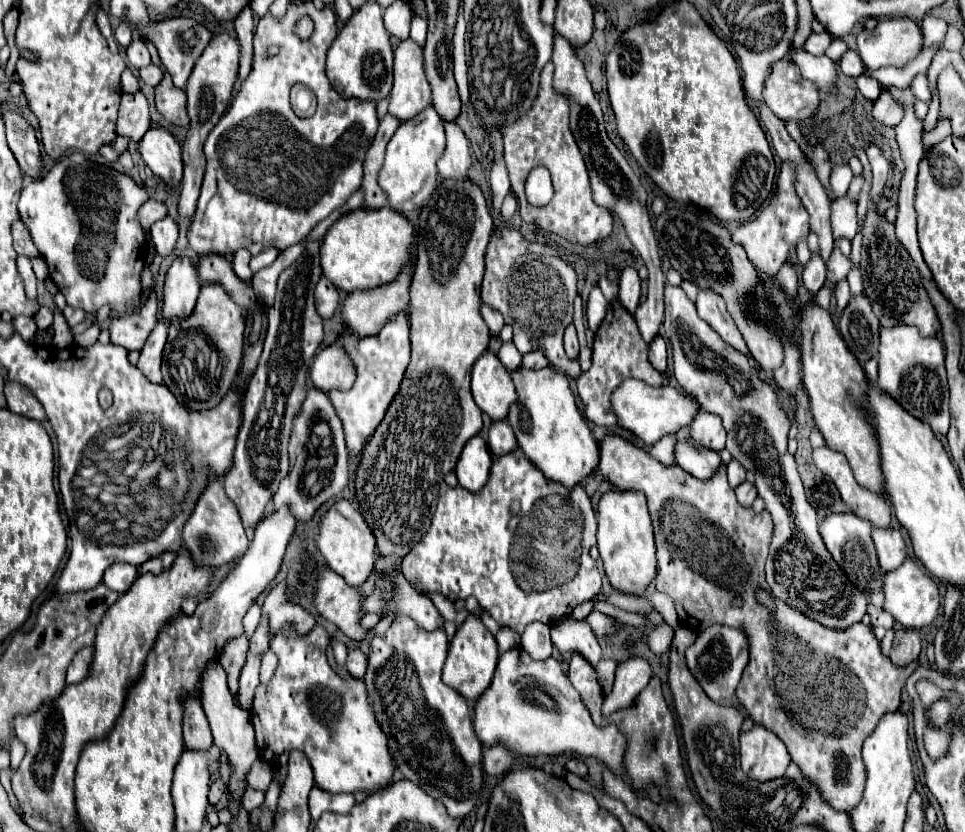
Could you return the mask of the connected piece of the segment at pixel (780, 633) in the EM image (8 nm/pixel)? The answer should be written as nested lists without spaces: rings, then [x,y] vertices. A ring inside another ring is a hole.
[[[606,436],[600,442],[598,470],[618,490],[636,490],[646,494],[658,550],[656,590],[672,598],[680,622],[694,632],[702,632],[710,624],[726,624],[746,632],[750,660],[736,688],[740,704],[746,708],[754,724],[774,730],[776,736],[780,736],[792,762],[796,762],[802,774],[818,786],[824,800],[832,808],[848,812],[860,802],[864,792],[866,778],[860,756],[862,742],[872,734],[884,714],[900,708],[902,688],[906,678],[918,668],[918,662],[898,668],[882,654],[870,626],[854,624],[848,630],[826,628],[772,596],[770,586],[764,580],[764,562],[774,522],[766,510],[756,514],[752,508],[746,508],[736,500],[734,488],[726,480],[724,462],[710,480],[698,480],[678,466],[660,464],[646,450],[622,440],[620,436]],[[758,588],[766,590],[774,600],[774,614],[756,600]],[[736,598],[742,600],[742,606],[734,606]]]

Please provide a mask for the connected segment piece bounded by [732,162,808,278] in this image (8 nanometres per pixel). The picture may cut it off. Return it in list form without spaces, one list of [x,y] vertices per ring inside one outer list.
[[[782,164],[778,180],[776,180],[776,192],[772,196],[772,202],[768,208],[760,212],[758,218],[740,224],[734,230],[732,240],[736,244],[742,244],[746,254],[750,256],[750,262],[756,266],[758,274],[762,278],[774,278],[780,266],[786,262],[790,248],[796,246],[798,238],[808,234],[808,212],[798,200],[798,194],[794,190],[794,166],[792,164]]]

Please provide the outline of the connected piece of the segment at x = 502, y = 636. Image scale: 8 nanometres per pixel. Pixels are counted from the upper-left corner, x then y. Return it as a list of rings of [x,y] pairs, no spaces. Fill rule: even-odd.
[[[502,628],[496,634],[496,642],[498,642],[498,652],[506,652],[510,648],[518,648],[520,646],[520,634],[516,634],[510,628]]]

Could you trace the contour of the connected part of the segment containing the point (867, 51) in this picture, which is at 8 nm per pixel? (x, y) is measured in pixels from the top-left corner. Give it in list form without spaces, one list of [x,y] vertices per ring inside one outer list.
[[[884,18],[876,30],[856,36],[856,52],[866,70],[882,66],[904,66],[922,50],[922,30],[908,18]]]

